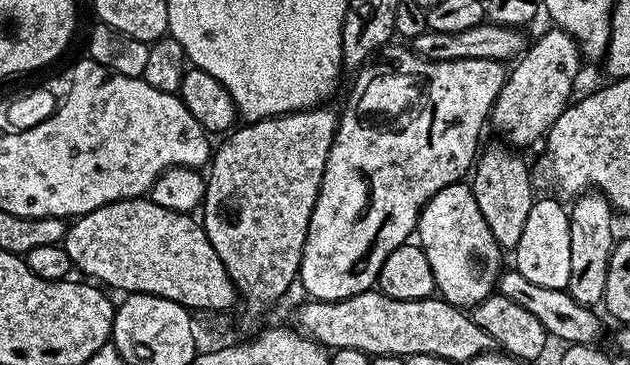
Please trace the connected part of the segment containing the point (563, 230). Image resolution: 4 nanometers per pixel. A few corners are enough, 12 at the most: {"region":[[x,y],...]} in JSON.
{"region":[[537,197],[514,268],[567,290],[570,220],[563,201]]}

